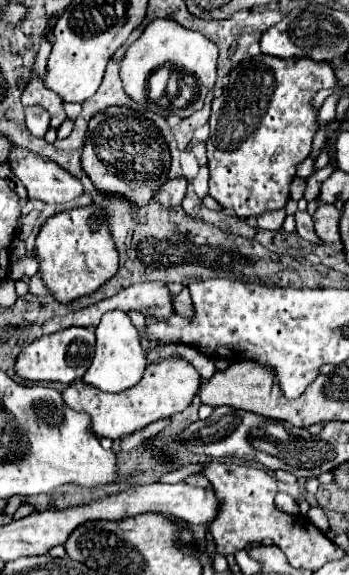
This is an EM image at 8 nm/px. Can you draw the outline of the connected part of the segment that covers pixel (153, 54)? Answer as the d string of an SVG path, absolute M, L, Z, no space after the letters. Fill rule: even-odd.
M173 19L151 21L145 27L143 35L127 49L127 53L121 61L121 79L123 79L123 87L125 87L127 95L131 95L139 103L145 103L147 101L147 79L161 65L177 65L179 69L185 69L187 73L195 75L195 79L199 81L199 89L201 89L199 99L193 101L193 107L173 109L171 113L175 113L179 117L189 117L193 111L201 109L205 95L217 81L217 45L211 39L207 39L205 35L201 35L199 31L191 31Z

